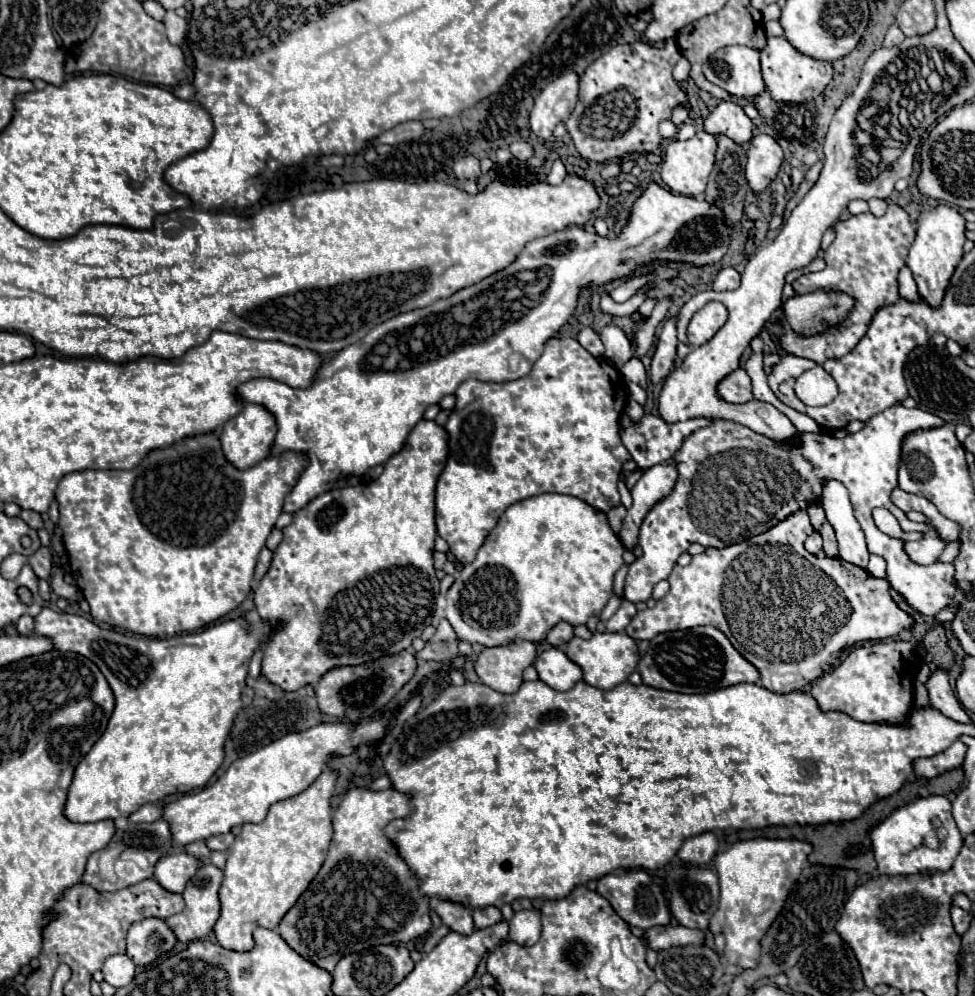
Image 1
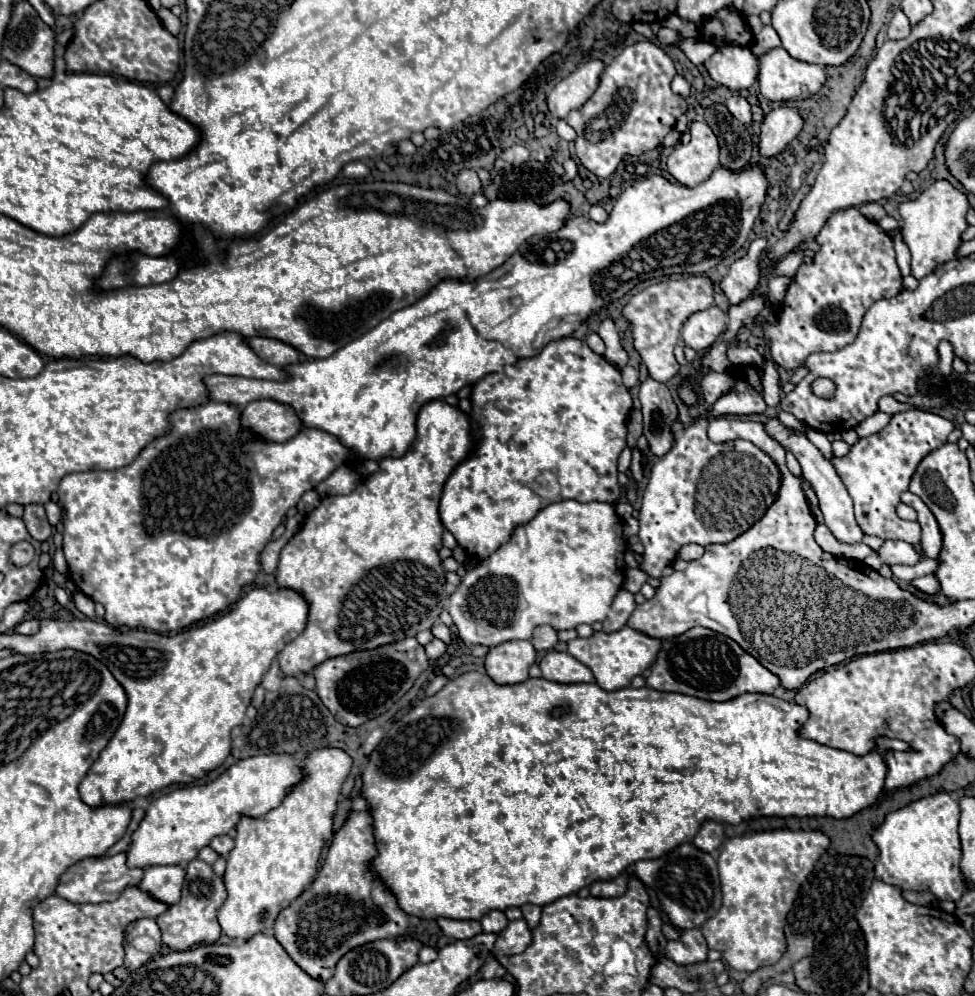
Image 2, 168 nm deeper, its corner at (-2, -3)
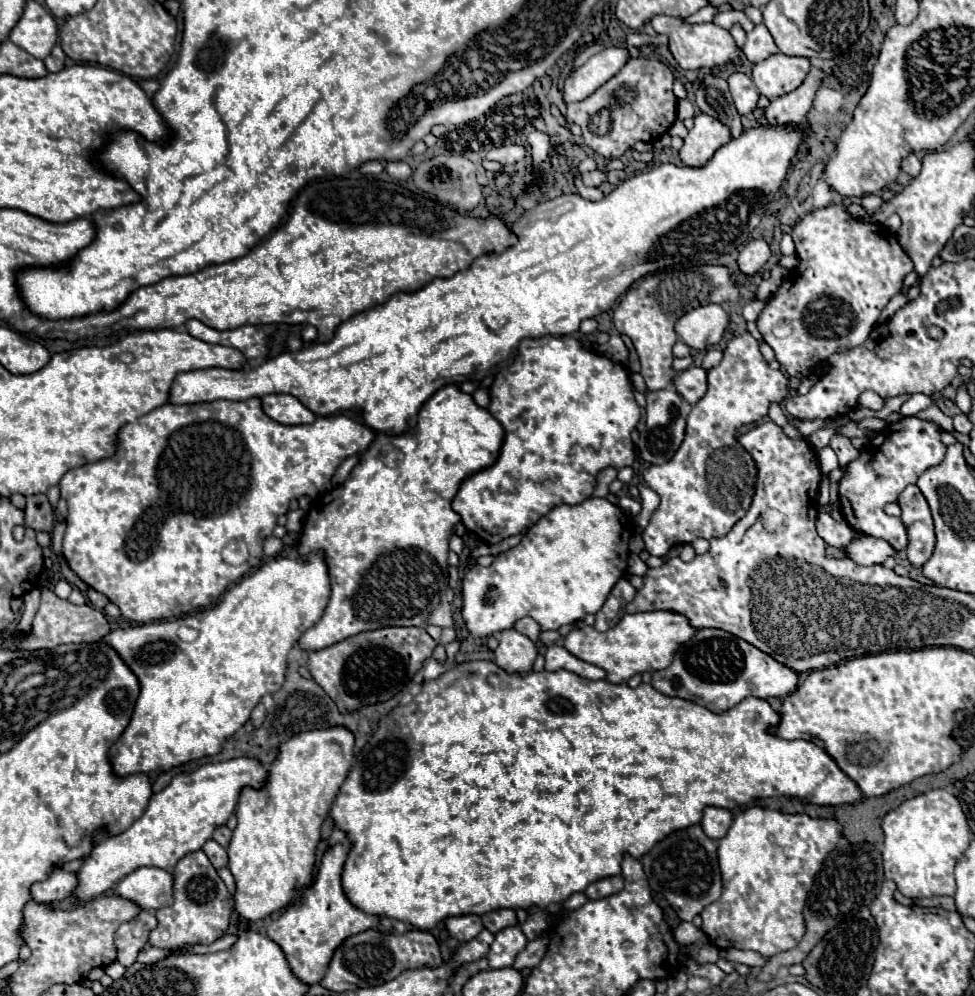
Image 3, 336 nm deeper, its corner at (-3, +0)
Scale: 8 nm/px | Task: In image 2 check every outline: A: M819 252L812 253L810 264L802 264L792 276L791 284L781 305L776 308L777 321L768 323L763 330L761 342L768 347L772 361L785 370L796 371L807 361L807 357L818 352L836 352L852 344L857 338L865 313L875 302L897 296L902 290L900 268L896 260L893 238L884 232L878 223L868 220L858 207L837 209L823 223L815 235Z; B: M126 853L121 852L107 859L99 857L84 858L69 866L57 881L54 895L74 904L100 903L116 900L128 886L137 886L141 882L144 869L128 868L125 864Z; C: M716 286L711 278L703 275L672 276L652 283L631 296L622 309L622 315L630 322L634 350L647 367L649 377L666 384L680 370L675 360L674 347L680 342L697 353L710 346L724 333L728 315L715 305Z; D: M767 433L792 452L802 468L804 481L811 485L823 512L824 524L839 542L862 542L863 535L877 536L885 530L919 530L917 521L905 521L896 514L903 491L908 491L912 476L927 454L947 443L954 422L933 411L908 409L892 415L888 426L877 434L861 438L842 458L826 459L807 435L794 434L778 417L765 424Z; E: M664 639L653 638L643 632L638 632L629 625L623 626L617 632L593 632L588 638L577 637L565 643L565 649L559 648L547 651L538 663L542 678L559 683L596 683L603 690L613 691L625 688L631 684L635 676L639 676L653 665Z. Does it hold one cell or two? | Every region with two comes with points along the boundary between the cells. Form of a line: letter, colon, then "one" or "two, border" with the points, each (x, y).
A: one
B: one
C: two, border (714, 305), (695, 311), (682, 324), (679, 336), (681, 341)
D: two, border (830, 459), (829, 461), (853, 503), (854, 519), (864, 533)
E: two, border (564, 650), (581, 661), (590, 670), (596, 682)

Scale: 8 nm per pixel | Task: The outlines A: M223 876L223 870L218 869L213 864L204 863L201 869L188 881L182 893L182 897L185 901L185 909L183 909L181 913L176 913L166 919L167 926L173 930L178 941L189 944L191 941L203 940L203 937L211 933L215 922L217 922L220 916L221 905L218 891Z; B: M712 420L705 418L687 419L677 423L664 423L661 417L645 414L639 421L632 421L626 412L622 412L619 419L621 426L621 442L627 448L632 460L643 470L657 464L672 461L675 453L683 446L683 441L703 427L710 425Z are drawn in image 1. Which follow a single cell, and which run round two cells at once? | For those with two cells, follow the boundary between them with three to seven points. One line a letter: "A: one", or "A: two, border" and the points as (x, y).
A: one
B: one

